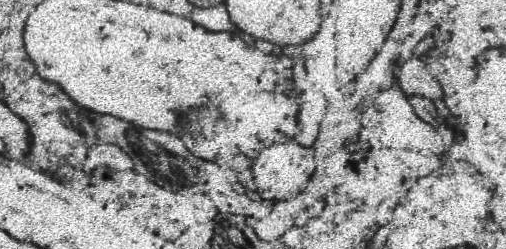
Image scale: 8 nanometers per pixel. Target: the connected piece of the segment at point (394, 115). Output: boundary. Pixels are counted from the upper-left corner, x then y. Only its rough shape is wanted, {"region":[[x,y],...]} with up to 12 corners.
{"region":[[402,91],[376,97],[380,139],[374,147],[406,147],[424,157],[444,143],[420,121]]}

